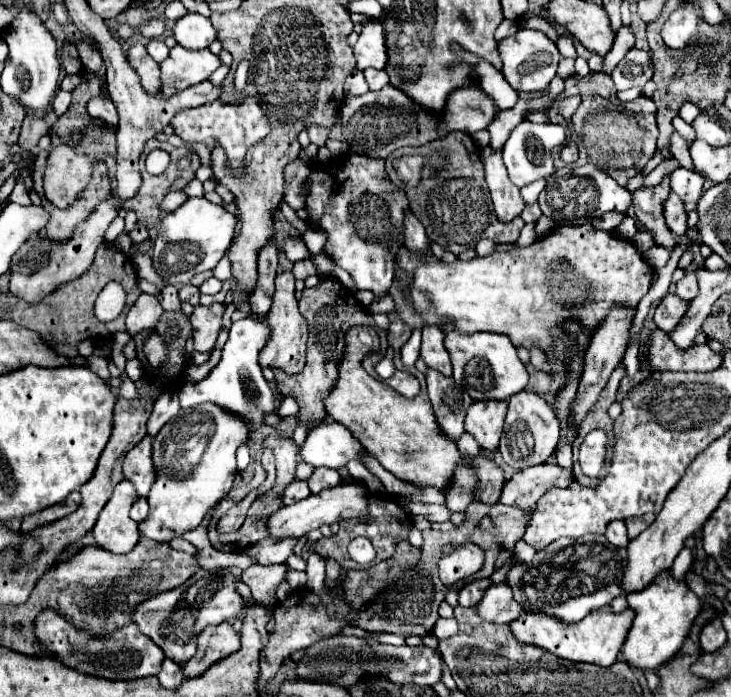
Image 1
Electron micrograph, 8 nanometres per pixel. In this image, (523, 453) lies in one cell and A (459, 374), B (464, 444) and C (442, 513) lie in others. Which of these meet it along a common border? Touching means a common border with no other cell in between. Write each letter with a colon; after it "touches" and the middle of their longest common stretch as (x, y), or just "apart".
A: touches (516, 393)
B: apart
C: apart

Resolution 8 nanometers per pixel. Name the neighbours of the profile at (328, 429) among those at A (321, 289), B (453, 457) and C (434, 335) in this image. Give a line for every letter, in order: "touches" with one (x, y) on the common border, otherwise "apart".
A: touches (318, 424)
B: touches (350, 431)
C: apart

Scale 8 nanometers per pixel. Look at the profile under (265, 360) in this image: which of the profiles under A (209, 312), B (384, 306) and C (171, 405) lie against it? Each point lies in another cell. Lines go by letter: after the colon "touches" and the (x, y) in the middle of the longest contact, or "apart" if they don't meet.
A: apart
B: apart
C: apart

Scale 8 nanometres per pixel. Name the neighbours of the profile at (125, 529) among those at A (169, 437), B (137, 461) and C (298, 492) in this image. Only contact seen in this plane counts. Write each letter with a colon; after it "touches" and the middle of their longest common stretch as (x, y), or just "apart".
A: touches (138, 530)
B: touches (133, 486)
C: apart

